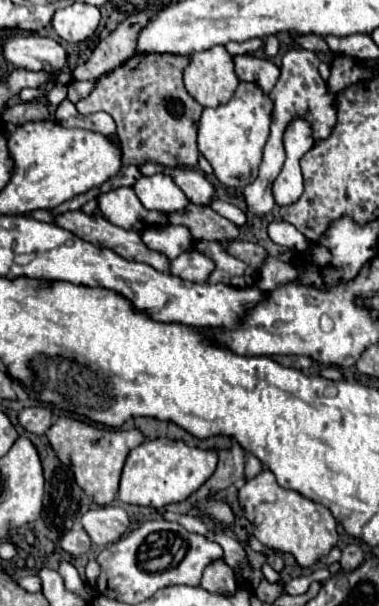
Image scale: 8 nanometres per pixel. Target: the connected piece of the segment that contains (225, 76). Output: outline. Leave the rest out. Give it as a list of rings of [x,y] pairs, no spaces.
[[[223,45],[193,53],[191,63],[183,73],[183,81],[189,95],[203,107],[215,107],[231,101],[239,87],[233,57]]]

